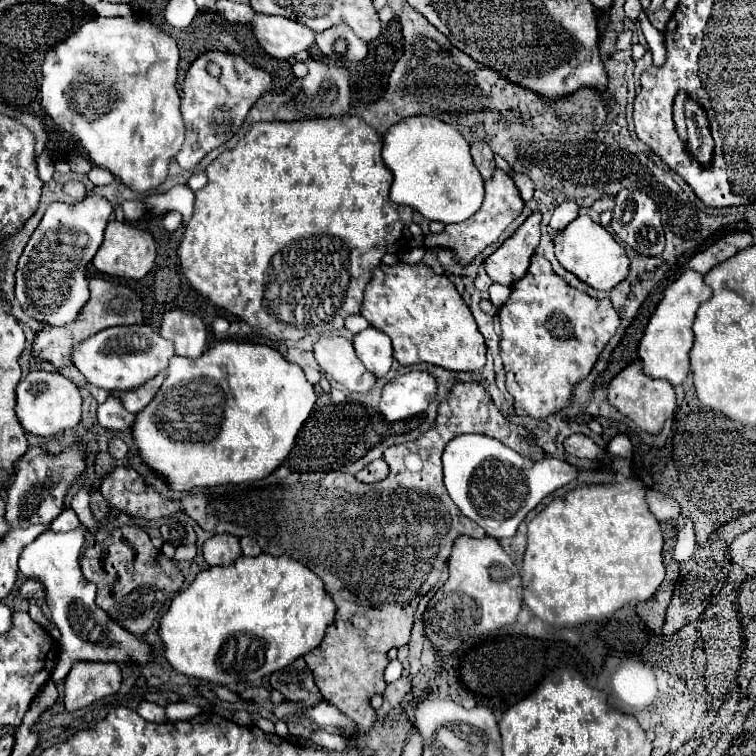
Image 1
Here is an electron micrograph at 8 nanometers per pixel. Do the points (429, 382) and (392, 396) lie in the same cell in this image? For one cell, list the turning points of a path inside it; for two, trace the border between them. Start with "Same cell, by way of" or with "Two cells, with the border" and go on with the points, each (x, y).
Same cell, by way of (409, 387)

